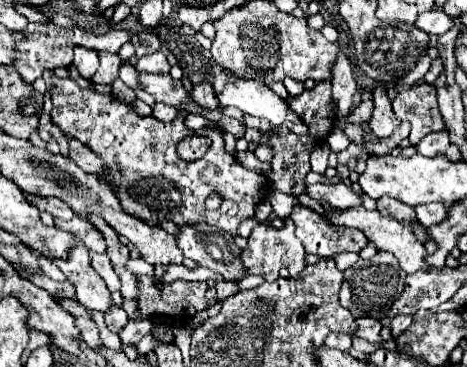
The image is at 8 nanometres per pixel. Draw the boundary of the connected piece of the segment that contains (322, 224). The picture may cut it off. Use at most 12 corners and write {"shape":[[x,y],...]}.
{"shape":[[306,206],[288,218],[306,252],[332,258],[360,252],[362,232],[334,226]]}

